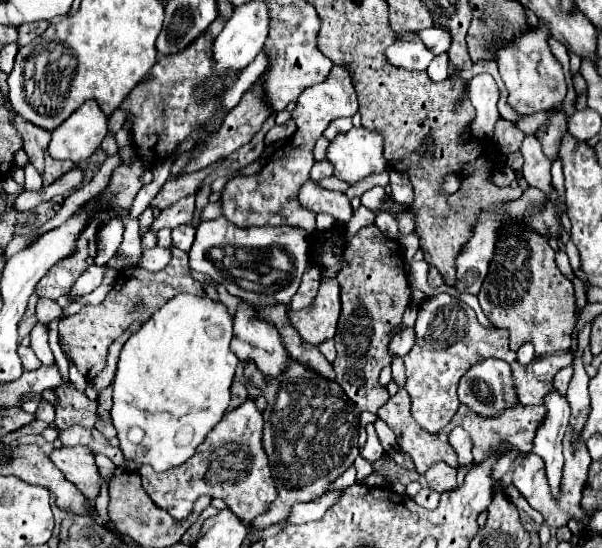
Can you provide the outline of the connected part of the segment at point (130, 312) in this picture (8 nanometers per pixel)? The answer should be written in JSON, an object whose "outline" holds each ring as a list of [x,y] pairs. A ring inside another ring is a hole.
{"outline":[[[171,247],[171,263],[165,267],[165,273],[153,273],[153,279],[147,279],[143,275],[149,275],[141,269],[135,269],[131,273],[125,273],[125,277],[119,275],[115,287],[109,291],[103,303],[95,307],[83,307],[79,313],[69,315],[61,319],[59,323],[59,343],[67,347],[71,359],[75,361],[79,373],[85,379],[93,379],[97,373],[101,373],[107,365],[107,349],[109,345],[133,323],[141,321],[145,323],[159,307],[165,305],[167,299],[175,297],[177,293],[193,293],[203,295],[203,287],[189,275],[187,267],[187,253],[179,251],[177,247]]]}

